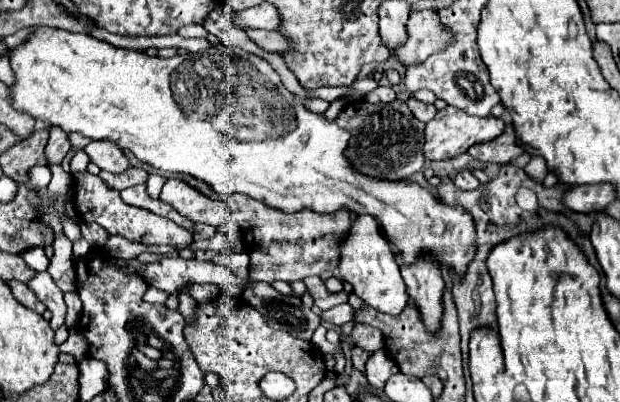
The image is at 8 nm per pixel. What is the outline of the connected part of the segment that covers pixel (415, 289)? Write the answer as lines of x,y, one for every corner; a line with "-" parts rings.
419,259
413,267
401,265
401,277
407,285
407,293
417,303
425,327
435,333
441,323
441,293
445,289
443,271
433,259

